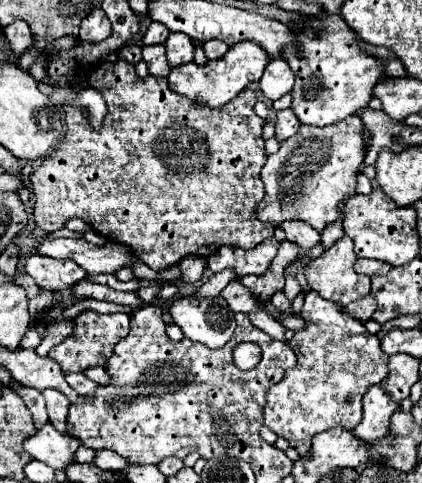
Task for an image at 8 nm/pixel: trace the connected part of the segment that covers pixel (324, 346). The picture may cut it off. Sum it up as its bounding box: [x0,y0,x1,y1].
[263,292,387,456]

